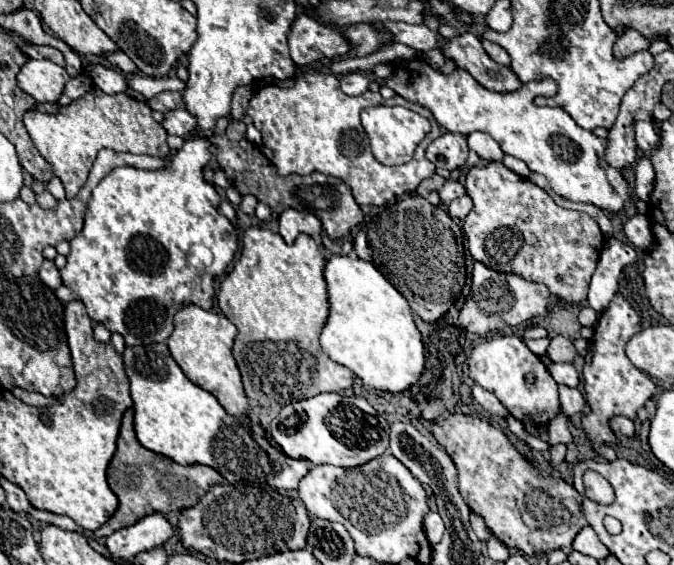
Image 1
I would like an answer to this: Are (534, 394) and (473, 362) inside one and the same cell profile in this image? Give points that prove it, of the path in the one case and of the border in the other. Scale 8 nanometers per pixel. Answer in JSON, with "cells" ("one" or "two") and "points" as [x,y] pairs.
{"cells":"one","points":[[532,399],[489,357]]}

